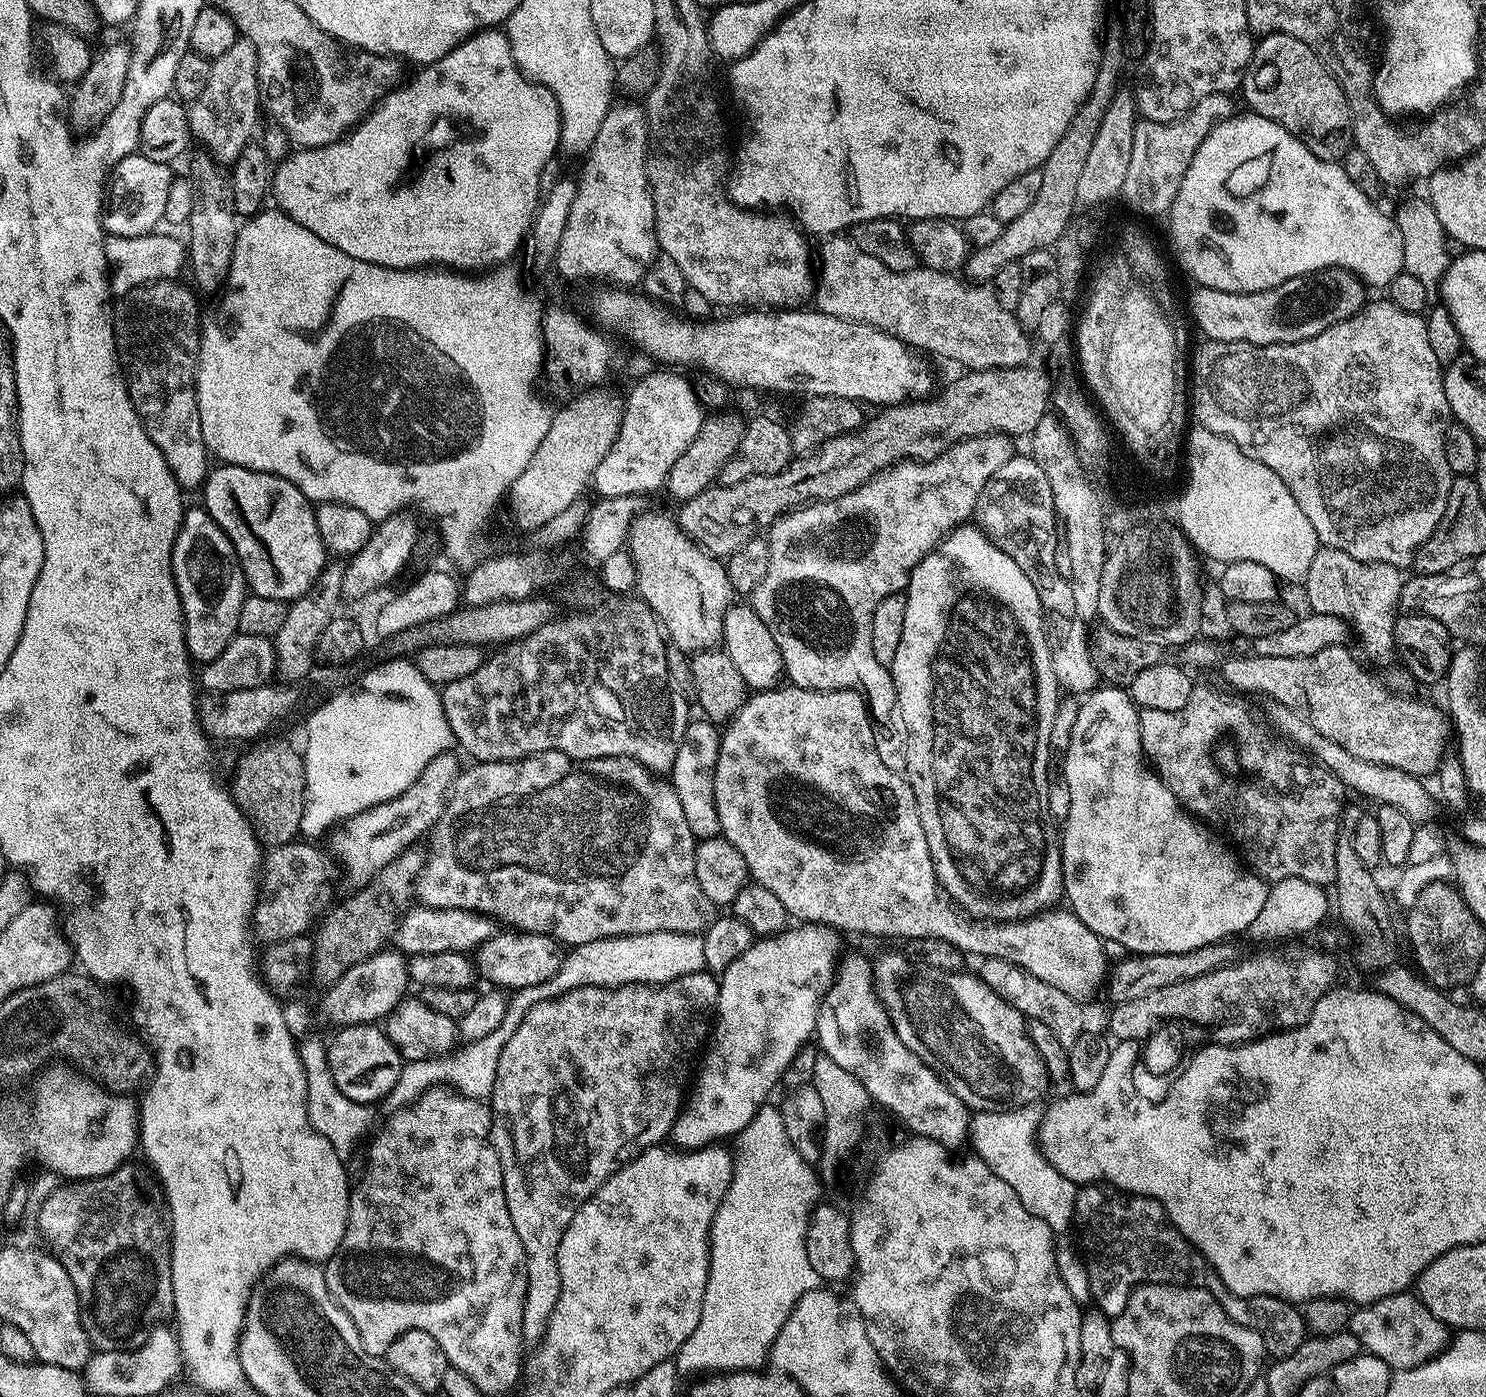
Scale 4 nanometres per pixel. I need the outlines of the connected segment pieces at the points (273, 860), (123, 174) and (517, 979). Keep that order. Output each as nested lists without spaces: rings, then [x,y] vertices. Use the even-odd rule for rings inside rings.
[[[293,842],[269,848],[263,853],[256,904],[252,907],[250,917],[251,931],[257,941],[261,940],[261,945],[277,944],[286,938],[303,936],[313,927],[317,919],[316,899],[328,880],[328,864],[312,844],[315,843]]]
[[[141,154],[124,156],[112,165],[106,184],[106,203],[102,208],[102,223],[108,236],[134,238],[147,236],[156,223],[164,220],[166,194],[174,179],[168,164],[151,161]],[[112,180],[112,181],[111,181]]]
[[[500,931],[492,935],[474,952],[474,967],[481,977],[485,976],[492,983],[489,985],[500,990],[534,986],[546,982],[546,978],[550,978],[560,969],[562,948],[552,937],[533,932]]]

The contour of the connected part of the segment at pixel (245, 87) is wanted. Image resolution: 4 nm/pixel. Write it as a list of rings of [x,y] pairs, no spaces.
[[[237,38],[234,46],[226,50],[210,66],[210,79],[206,81],[206,90],[188,108],[189,130],[191,139],[200,143],[205,153],[220,166],[230,166],[242,154],[242,146],[246,146],[252,139],[252,131],[256,128],[256,119],[261,119],[260,87],[256,78],[256,51],[249,40]]]

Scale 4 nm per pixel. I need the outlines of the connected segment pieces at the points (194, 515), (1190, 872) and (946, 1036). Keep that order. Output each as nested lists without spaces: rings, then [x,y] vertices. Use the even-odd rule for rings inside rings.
[[[202,506],[184,509],[172,551],[172,573],[182,602],[188,655],[197,665],[209,664],[240,632],[238,613],[242,611],[246,585],[230,538]]]
[[[1101,686],[1094,692],[1087,693],[1080,700],[1078,710],[1078,722],[1074,722],[1074,734],[1070,738],[1068,753],[1064,759],[1064,773],[1066,774],[1066,786],[1070,786],[1070,814],[1063,817],[1062,835],[1060,836],[1060,853],[1062,854],[1062,870],[1064,871],[1064,896],[1067,907],[1079,920],[1094,934],[1098,934],[1101,940],[1109,945],[1121,944],[1128,948],[1129,953],[1138,956],[1150,954],[1182,954],[1190,950],[1198,950],[1198,946],[1210,946],[1227,941],[1228,936],[1235,932],[1247,933],[1250,922],[1266,906],[1266,894],[1269,885],[1264,878],[1256,872],[1249,870],[1236,858],[1237,853],[1227,848],[1220,840],[1215,840],[1208,831],[1209,825],[1205,821],[1195,817],[1187,808],[1184,808],[1174,798],[1174,794],[1162,782],[1160,773],[1153,770],[1144,754],[1142,738],[1140,737],[1140,714],[1131,695],[1120,686]]]
[[[896,952],[882,957],[880,965],[875,965],[874,983],[896,1033],[907,1048],[931,1066],[970,1110],[1009,1112],[1035,1105],[1036,1099],[1044,1091],[1049,1091],[1050,1081],[1046,1066],[1028,1036],[1026,1017],[994,994],[990,986],[980,981],[979,975],[968,976],[967,971],[947,973],[921,968],[907,956]]]

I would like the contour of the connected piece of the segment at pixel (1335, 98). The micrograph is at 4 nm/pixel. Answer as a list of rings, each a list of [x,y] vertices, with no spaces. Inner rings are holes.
[[[1281,32],[1263,37],[1253,47],[1252,61],[1244,71],[1243,92],[1251,111],[1278,122],[1278,126],[1297,136],[1318,158],[1340,162],[1353,147],[1352,111],[1346,94],[1306,42],[1298,42],[1298,38]]]

